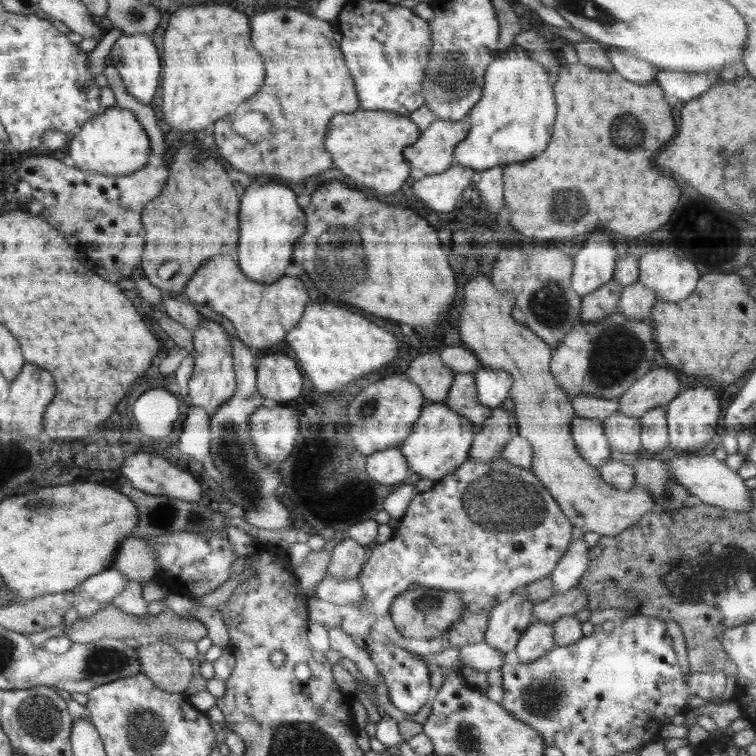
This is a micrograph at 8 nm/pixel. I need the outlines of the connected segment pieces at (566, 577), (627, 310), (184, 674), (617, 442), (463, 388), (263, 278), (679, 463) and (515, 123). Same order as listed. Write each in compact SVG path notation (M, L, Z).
M580 530L574 532L569 550L561 556L556 569L551 573L554 595L577 586L589 566L589 548L583 540L583 535Z
M634 282L623 288L617 310L626 318L644 321L651 314L652 307L658 301L654 290L646 288L640 282Z
M148 640L137 648L140 672L159 690L168 693L189 691L193 678L192 661L180 655L173 643Z
M620 412L601 422L612 451L636 453L641 447L639 417L626 416Z
M456 373L444 404L466 417L472 424L483 424L491 414L491 407L480 404L476 394L474 373Z
M254 184L250 188L246 188L240 194L240 212L238 220L240 221L240 234L238 234L238 248L235 256L239 267L244 276L252 282L262 282L264 284L272 284L278 278L284 276L284 270L290 266L292 262L292 252L294 246L298 242L298 238L306 232L306 219L304 211L296 201L298 194L292 192L292 188L284 188L280 184Z
M679 454L678 457L666 460L664 463L670 467L672 477L688 489L693 501L740 512L752 510L751 488L744 485L744 479L737 471L730 469L723 460L716 459L714 455L700 457L694 454Z
M515 45L502 52L502 55L488 66L480 101L467 115L471 124L470 130L466 138L455 146L452 164L480 172L496 166L504 168L505 165L512 164L512 162L532 160L534 156L538 156L540 152L546 150L546 146L552 138L554 116L556 116L556 102L554 102L554 92L552 92L548 72L539 62L531 60L526 50Z

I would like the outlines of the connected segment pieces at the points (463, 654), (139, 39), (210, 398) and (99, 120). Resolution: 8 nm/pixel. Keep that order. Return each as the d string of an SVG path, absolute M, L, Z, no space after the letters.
M482 641L462 647L458 652L458 658L462 663L459 670L468 667L486 673L488 670L502 667L505 655L491 648L488 642Z
M122 34L114 42L110 57L126 90L142 104L150 104L161 86L162 61L150 34Z
M207 319L196 329L192 334L196 355L194 356L194 368L190 380L188 380L189 392L186 402L192 408L206 410L206 414L211 417L236 392L237 382L232 358L232 344L219 322Z
M117 106L102 111L96 118L85 122L80 132L69 140L67 147L67 155L74 160L77 168L96 172L95 174L111 176L135 174L136 170L144 168L153 160L148 134L136 120L135 114Z

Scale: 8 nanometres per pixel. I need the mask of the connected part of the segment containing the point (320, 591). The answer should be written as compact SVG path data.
M327 575L314 589L314 596L330 603L332 607L355 606L364 600L359 581L357 578L352 580L334 579Z

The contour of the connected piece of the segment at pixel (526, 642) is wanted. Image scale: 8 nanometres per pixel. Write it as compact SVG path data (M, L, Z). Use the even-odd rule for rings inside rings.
M531 622L516 644L516 654L520 663L543 658L554 648L554 626L550 622Z

